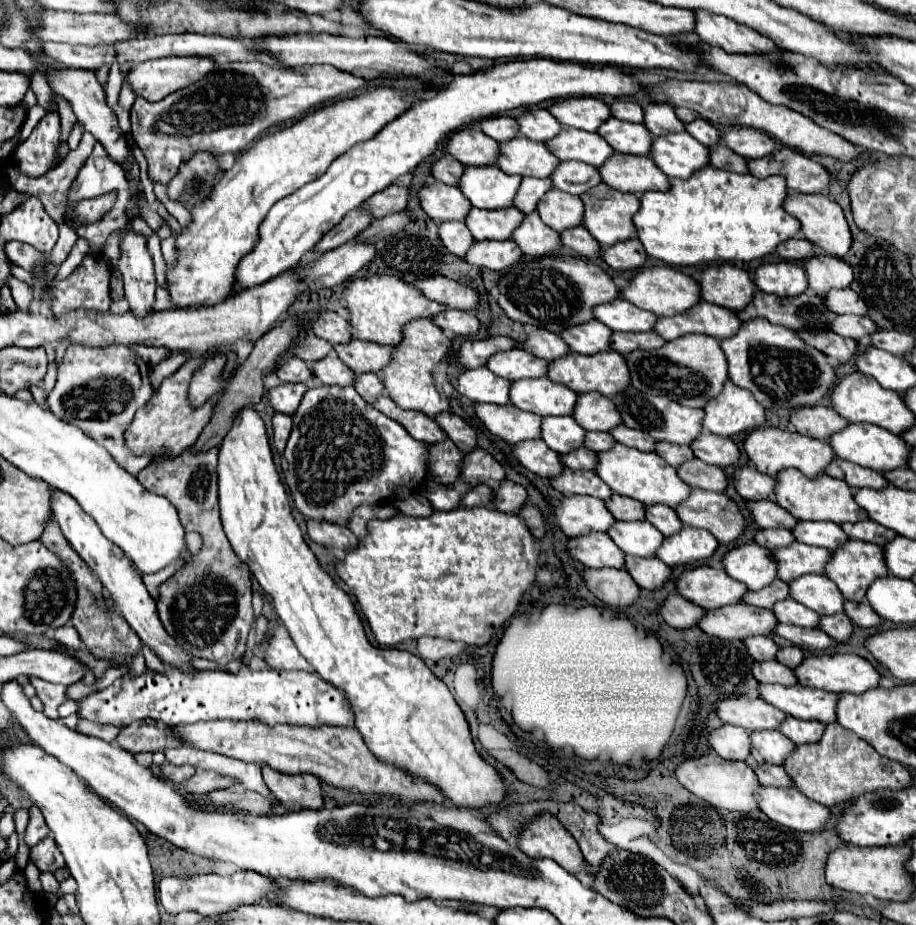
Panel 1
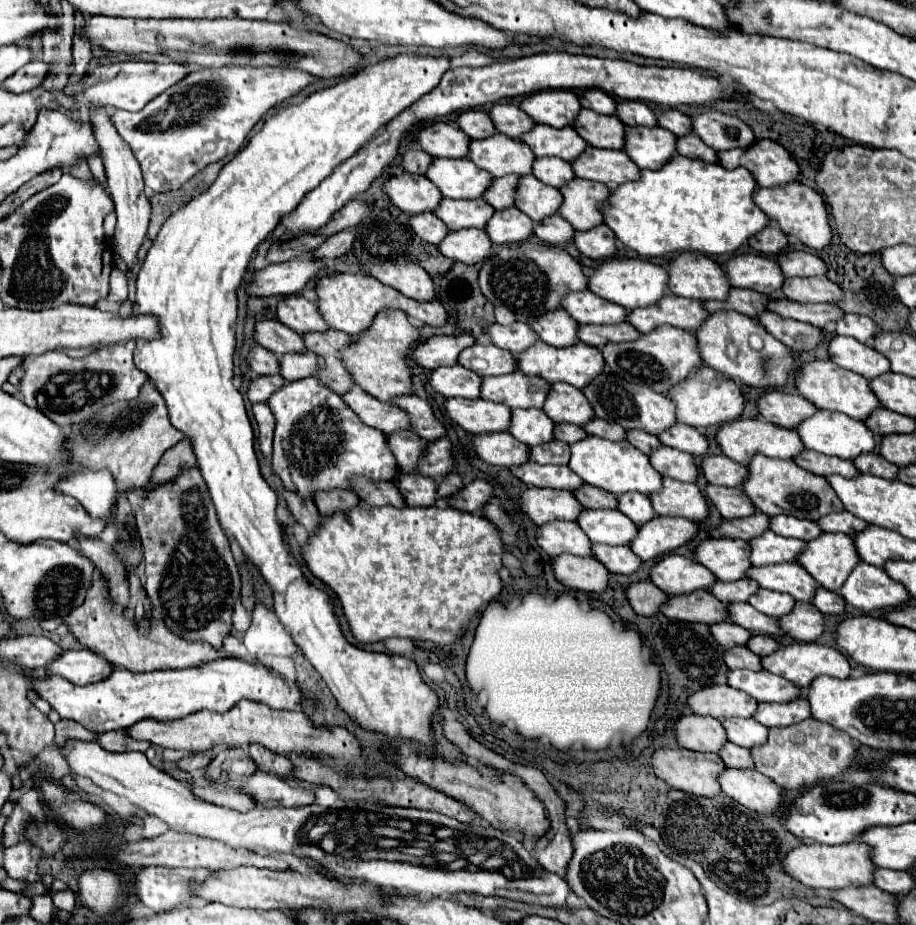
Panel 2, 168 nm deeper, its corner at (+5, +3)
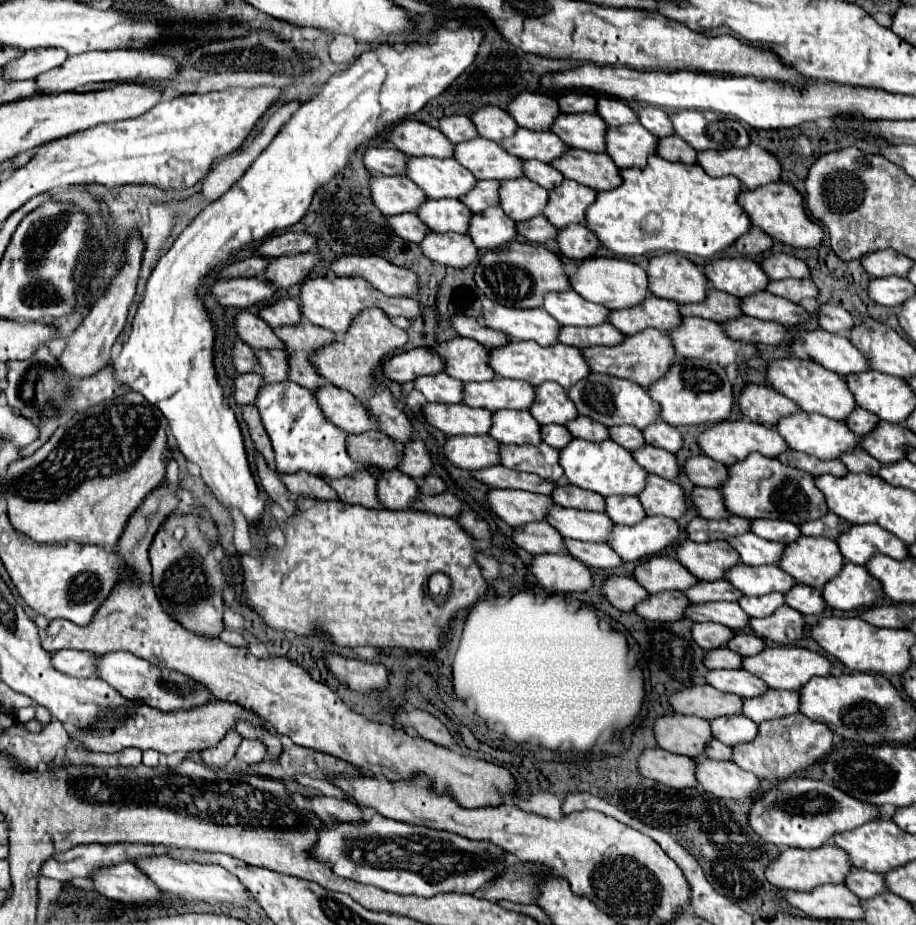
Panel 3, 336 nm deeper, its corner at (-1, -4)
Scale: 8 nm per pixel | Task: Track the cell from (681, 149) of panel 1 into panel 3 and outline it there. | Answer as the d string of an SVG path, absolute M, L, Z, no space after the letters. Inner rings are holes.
M624 124L612 126L606 134L608 154L618 168L642 168L648 162L648 156L658 150L658 136L650 134L642 124Z

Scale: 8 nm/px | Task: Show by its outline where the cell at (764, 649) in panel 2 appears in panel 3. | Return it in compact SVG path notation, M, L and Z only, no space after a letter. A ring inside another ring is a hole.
M740 632L740 634L736 634L736 636L728 642L728 648L734 650L734 652L738 652L740 656L756 656L756 654L760 654L760 652L766 648L766 644L764 644L764 640L758 638L756 634Z

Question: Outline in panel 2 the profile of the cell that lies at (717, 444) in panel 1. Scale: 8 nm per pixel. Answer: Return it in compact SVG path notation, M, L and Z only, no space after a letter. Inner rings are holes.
M674 423L666 431L658 433L656 437L660 439L662 445L674 447L678 451L686 451L690 455L706 455L706 451L708 451L706 437L698 429L682 425L682 423Z

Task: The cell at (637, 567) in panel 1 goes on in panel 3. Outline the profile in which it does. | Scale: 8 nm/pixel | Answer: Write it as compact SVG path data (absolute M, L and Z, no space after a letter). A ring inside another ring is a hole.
M566 538L566 548L568 554L582 560L590 568L618 568L624 564L622 558L618 558L618 554L614 554L608 544L592 544Z

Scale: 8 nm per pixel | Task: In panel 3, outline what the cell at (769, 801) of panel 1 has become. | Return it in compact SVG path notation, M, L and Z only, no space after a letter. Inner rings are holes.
M704 756L694 758L698 764L696 778L700 786L724 800L750 800L762 790L762 780L742 770L734 762L716 762Z

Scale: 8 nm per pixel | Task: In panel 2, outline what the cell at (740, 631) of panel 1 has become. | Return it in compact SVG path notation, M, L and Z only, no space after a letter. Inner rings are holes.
M692 591L686 595L672 595L660 607L660 613L664 613L670 619L694 621L694 623L704 623L704 625L728 621L728 613L724 613L724 611L726 611L726 605L720 603L708 591Z

